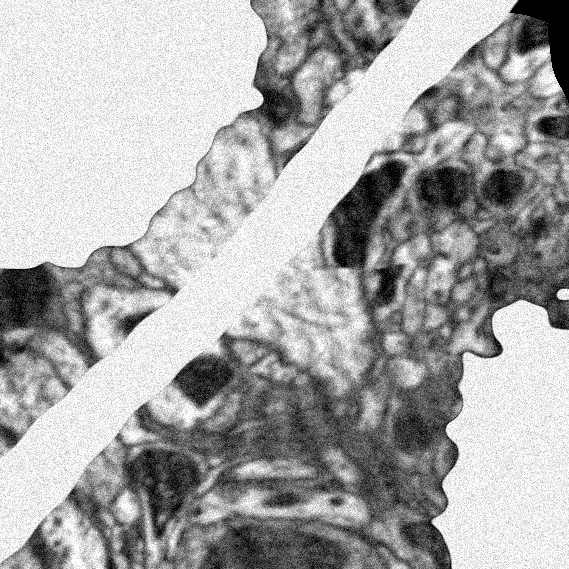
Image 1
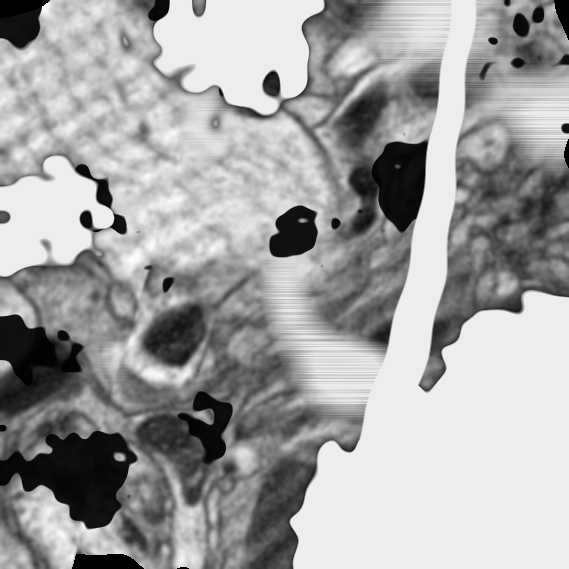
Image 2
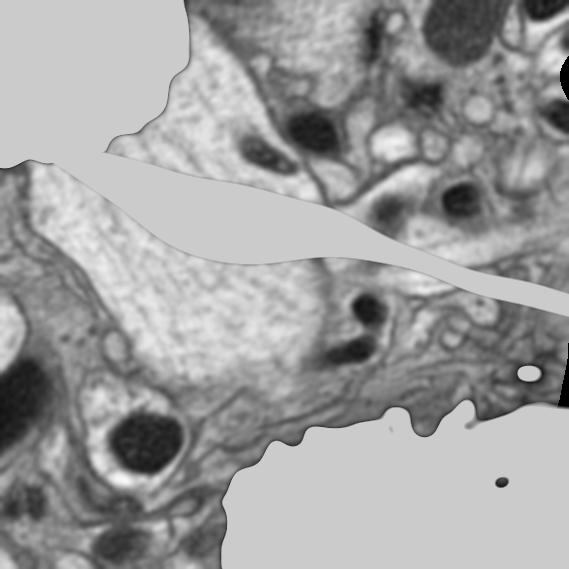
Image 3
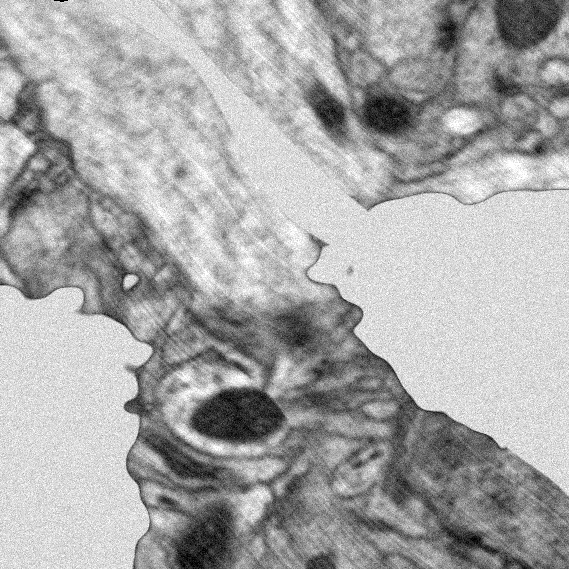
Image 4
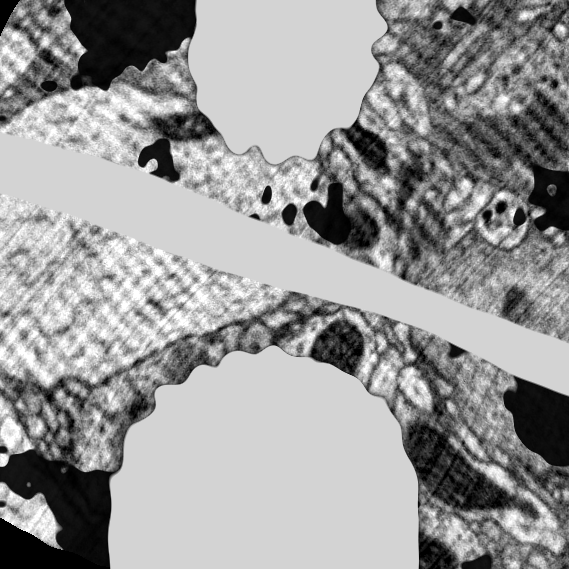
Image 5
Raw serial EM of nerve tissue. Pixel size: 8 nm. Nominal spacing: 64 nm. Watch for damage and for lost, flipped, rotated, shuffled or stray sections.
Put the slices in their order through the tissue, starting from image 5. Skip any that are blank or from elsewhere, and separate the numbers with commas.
5, 4, 3, 2, 1

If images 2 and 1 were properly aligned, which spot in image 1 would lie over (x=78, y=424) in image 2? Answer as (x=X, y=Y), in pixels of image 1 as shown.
(x=31, y=359)

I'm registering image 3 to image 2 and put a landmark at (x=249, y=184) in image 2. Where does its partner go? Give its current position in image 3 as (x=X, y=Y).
(x=235, y=316)

